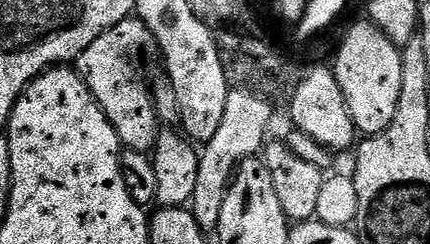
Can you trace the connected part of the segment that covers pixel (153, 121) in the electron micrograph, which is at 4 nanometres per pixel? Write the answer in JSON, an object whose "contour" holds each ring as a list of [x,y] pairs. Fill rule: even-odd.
{"contour":[[[137,18],[121,20],[116,26],[104,30],[88,50],[78,55],[76,71],[96,102],[104,110],[108,122],[116,130],[123,149],[149,153],[158,140],[160,121],[154,109],[151,85],[138,69],[138,55],[155,47],[154,35]]]}

